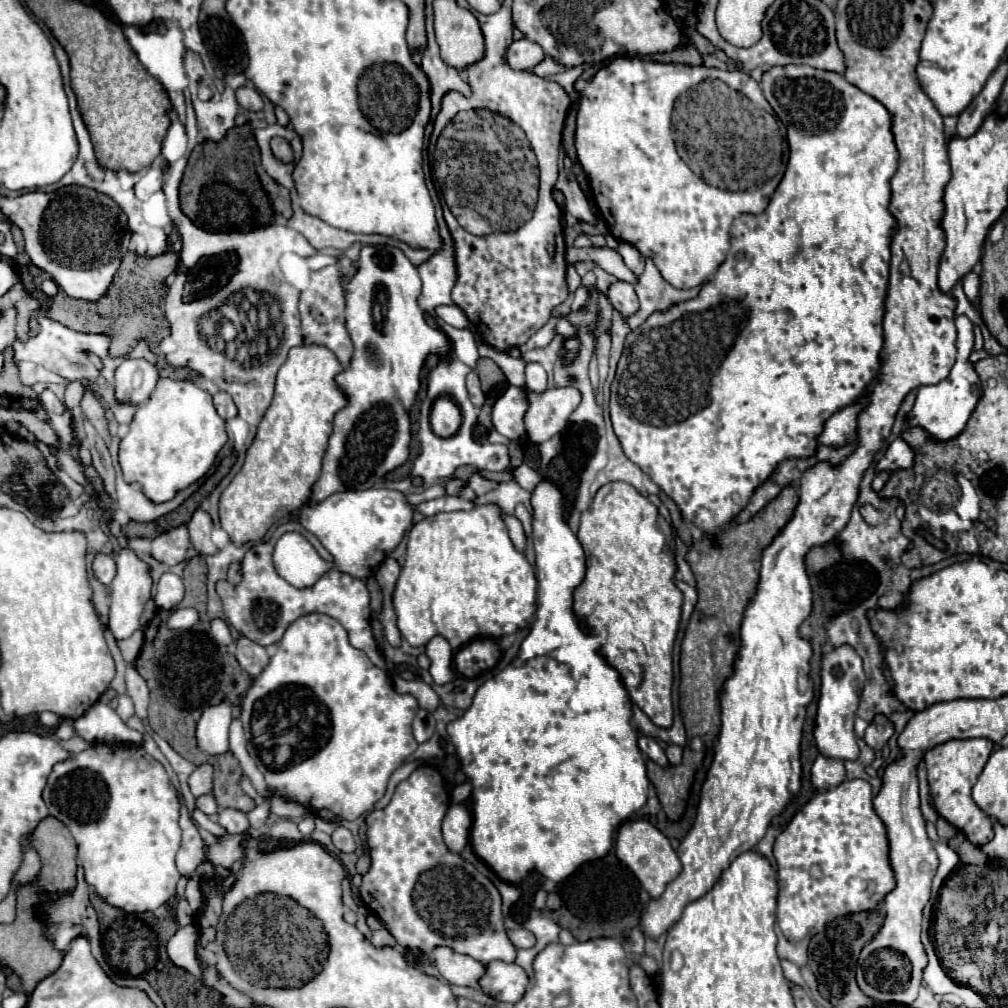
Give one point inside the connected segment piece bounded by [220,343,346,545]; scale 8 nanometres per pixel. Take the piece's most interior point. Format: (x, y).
(283, 463)

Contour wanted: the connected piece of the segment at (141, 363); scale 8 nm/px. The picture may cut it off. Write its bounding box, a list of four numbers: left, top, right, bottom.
[116,359,160,403]

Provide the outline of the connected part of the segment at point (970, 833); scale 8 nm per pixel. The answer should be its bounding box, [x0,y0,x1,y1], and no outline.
[926,739,994,845]

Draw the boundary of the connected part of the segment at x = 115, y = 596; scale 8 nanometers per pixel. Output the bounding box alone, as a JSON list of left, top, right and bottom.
[110,547,152,639]

